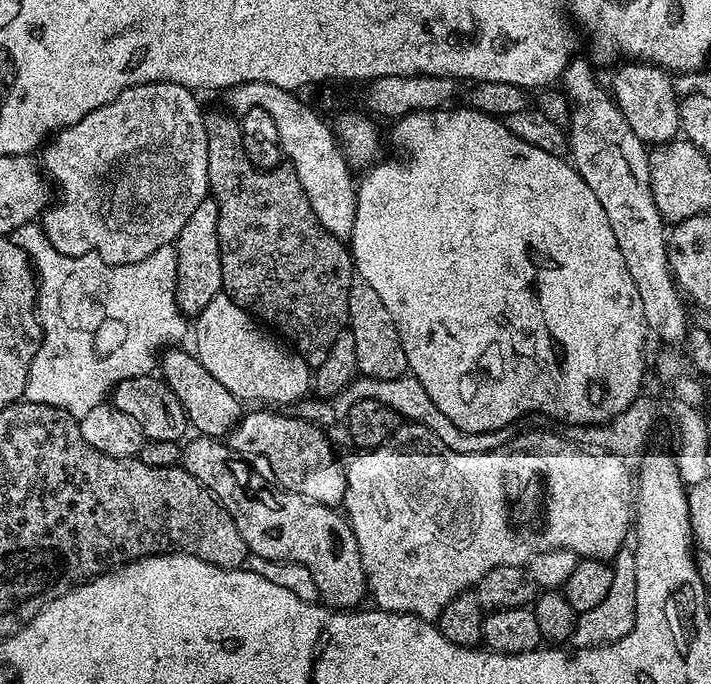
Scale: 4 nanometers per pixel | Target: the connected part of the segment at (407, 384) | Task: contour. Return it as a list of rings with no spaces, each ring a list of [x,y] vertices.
[[[405,374],[396,379],[376,379],[369,376],[358,376],[352,381],[348,388],[341,393],[338,399],[323,400],[320,398],[306,398],[297,403],[296,412],[301,419],[309,420],[312,423],[320,424],[322,420],[334,420],[338,416],[338,410],[343,411],[354,401],[370,400],[380,402],[383,405],[390,407],[396,412],[401,419],[411,423],[418,423],[426,426],[432,433],[438,435],[446,446],[452,450],[457,450],[459,453],[488,453],[499,451],[506,445],[514,436],[515,427],[508,425],[499,428],[494,432],[466,432],[460,427],[455,426],[450,418],[442,410],[435,406],[432,396],[428,395],[422,384],[418,382],[414,374]]]

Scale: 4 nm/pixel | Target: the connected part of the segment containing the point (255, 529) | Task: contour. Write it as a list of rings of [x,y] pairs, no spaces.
[[[199,434],[193,437],[188,445],[183,445],[182,467],[191,476],[198,478],[198,482],[202,482],[202,486],[219,500],[220,505],[230,514],[230,518],[234,518],[234,526],[238,526],[238,534],[242,534],[249,553],[271,560],[293,560],[295,564],[304,564],[306,570],[314,574],[320,600],[327,607],[337,610],[355,609],[359,605],[356,603],[366,596],[368,584],[364,581],[364,567],[358,542],[347,519],[336,508],[328,508],[325,504],[313,504],[297,492],[285,492],[279,486],[264,484],[263,478],[252,472],[251,466],[248,465],[251,463],[233,452],[223,439],[212,439],[211,436]]]

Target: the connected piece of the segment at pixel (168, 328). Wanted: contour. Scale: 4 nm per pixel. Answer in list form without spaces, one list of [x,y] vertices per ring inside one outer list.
[[[36,222],[18,226],[10,233],[10,239],[32,262],[38,281],[36,314],[41,325],[60,324],[60,328],[45,327],[41,331],[38,354],[34,354],[34,362],[30,362],[23,399],[66,410],[71,416],[79,418],[88,414],[94,406],[105,403],[118,382],[149,375],[157,367],[158,353],[181,343],[186,317],[176,305],[176,249],[173,245],[167,244],[154,250],[140,262],[107,264],[95,254],[58,254],[46,238],[43,227]]]

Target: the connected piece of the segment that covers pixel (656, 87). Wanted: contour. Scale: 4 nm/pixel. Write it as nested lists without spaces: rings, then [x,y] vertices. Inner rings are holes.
[[[628,66],[620,68],[612,76],[610,85],[611,97],[616,101],[626,121],[629,122],[636,134],[646,146],[655,146],[665,140],[677,139],[680,129],[680,100],[676,96],[676,88],[672,85],[673,77],[665,69],[655,66]]]

